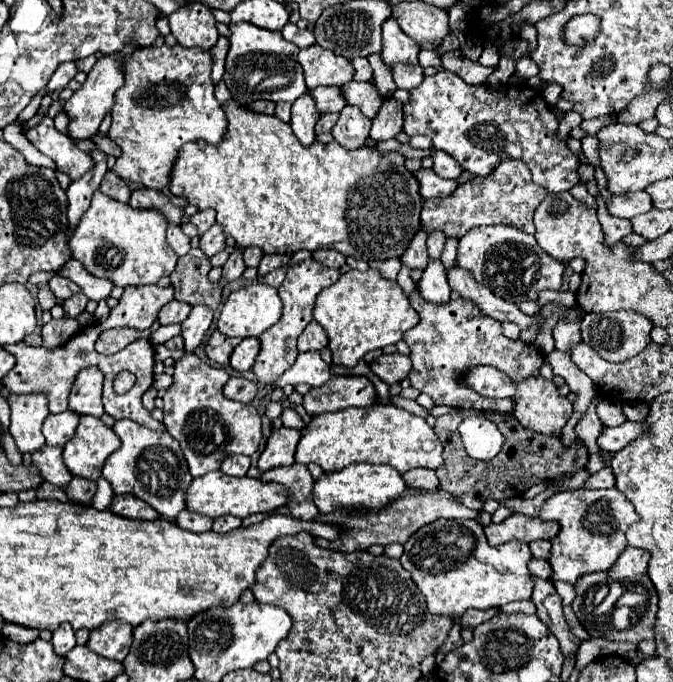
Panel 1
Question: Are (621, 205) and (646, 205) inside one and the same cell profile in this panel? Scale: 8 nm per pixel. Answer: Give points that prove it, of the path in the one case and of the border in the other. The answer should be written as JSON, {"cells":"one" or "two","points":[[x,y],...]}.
{"cells":"one","points":[[633,202]]}

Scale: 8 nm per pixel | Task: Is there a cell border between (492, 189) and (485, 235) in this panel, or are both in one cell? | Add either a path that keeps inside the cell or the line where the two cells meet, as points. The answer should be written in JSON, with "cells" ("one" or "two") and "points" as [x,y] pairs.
{"cells":"two","points":[[459,240],[470,230],[487,225],[511,226],[526,232],[526,234],[534,235]]}

